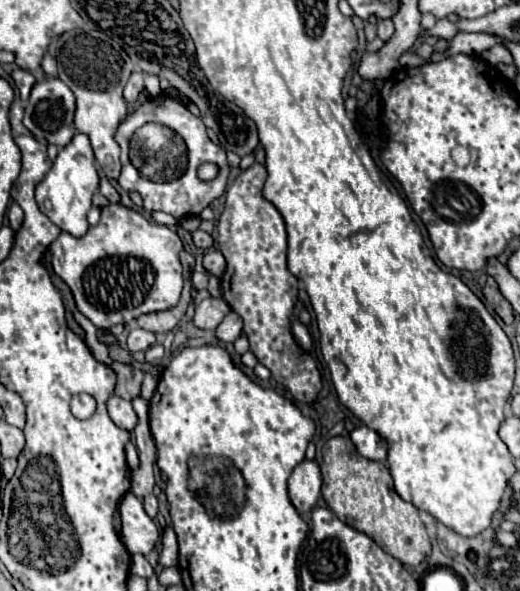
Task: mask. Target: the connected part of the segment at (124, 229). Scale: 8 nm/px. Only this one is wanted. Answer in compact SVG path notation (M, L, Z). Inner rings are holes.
M109 204L101 210L99 224L89 228L85 236L75 238L67 232L61 232L59 238L49 246L49 252L51 252L53 272L61 276L65 284L71 288L77 308L97 328L109 330L113 324L129 324L131 320L137 320L141 314L163 312L163 310L177 306L181 288L183 288L181 262L179 262L181 248L183 246L181 246L179 236L171 232L167 226L147 220L141 212L133 208Z

